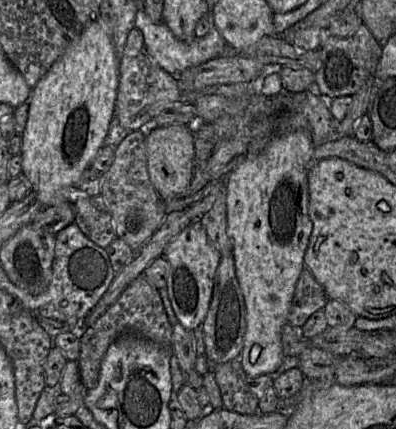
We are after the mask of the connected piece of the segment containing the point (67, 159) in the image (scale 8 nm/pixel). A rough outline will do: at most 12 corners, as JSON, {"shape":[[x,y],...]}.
{"shape":[[95,20],[32,89],[22,174],[69,202],[104,144],[119,59]]}

